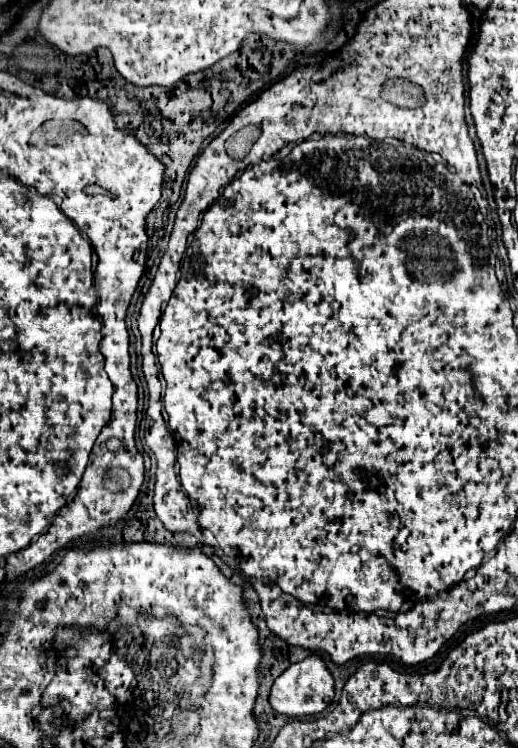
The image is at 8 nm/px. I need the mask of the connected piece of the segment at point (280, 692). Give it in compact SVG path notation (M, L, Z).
M316 654L306 656L304 660L292 664L290 668L286 668L272 684L270 690L270 704L276 712L286 714L286 716L314 716L320 714L322 710L328 708L328 704L334 698L334 680L324 664L324 660Z

